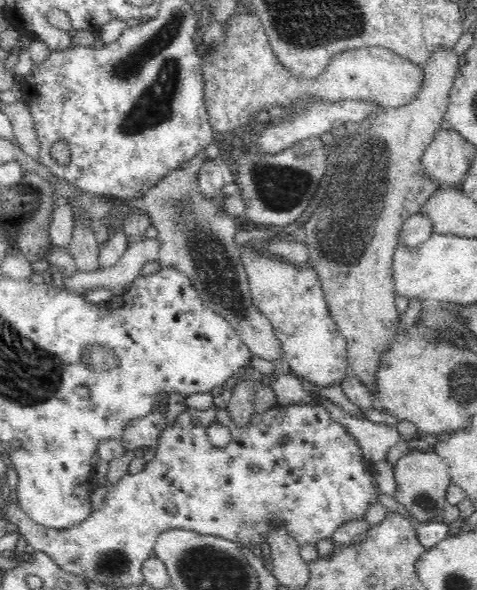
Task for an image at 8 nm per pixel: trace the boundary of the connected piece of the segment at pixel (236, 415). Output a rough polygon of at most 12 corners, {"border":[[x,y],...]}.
{"border":[[255,380],[232,387],[227,411],[235,426],[248,426],[255,414]]}

